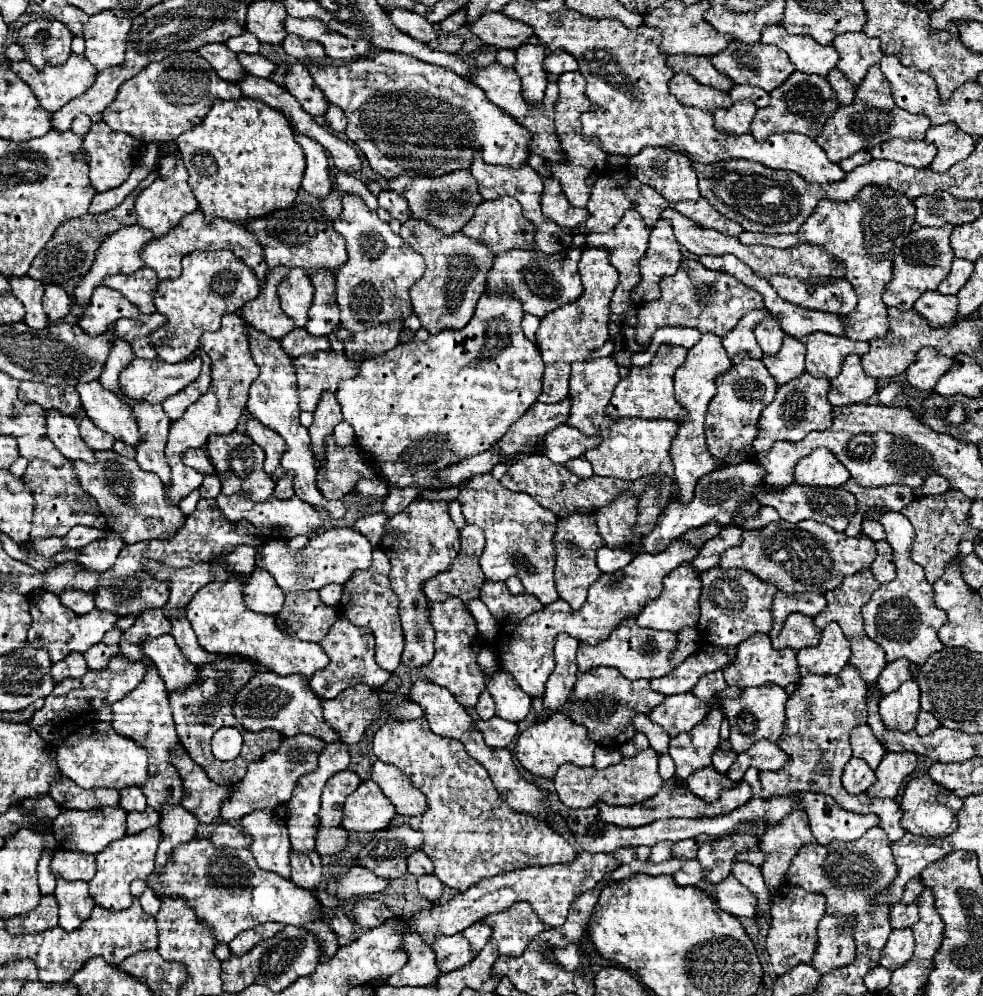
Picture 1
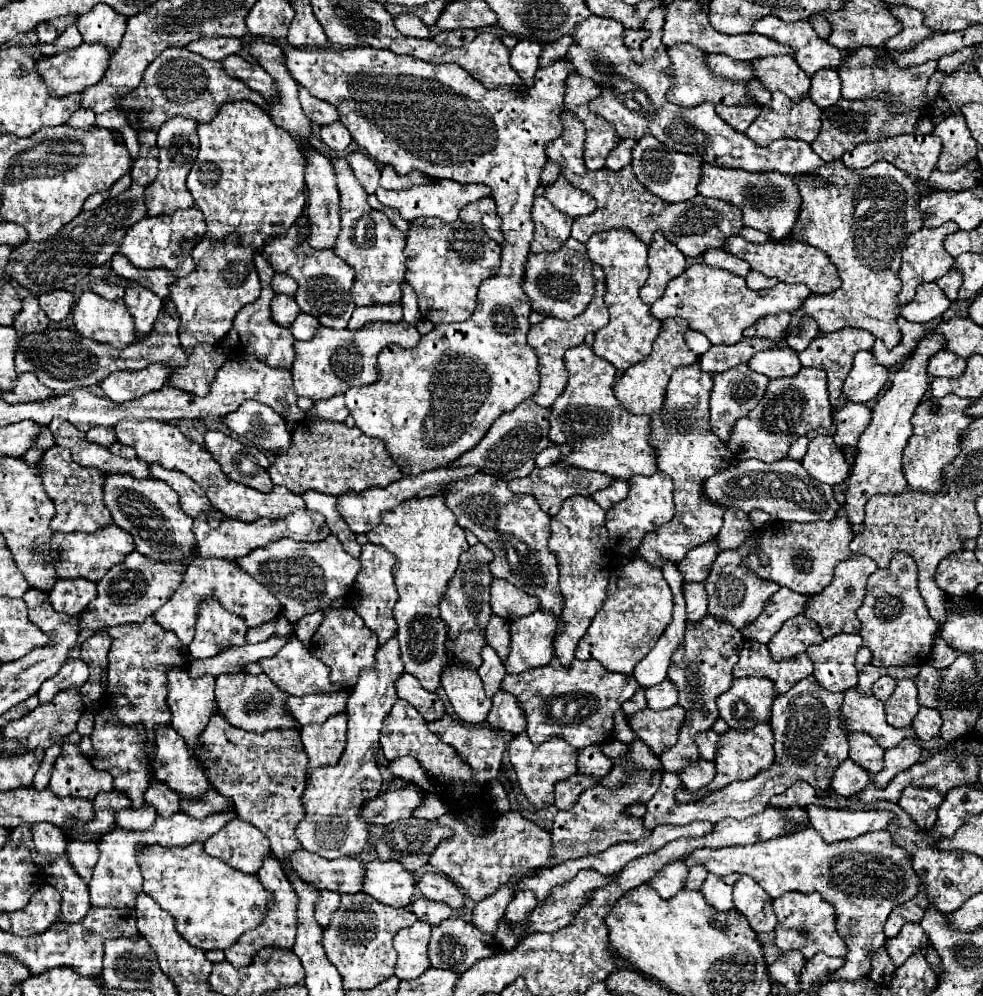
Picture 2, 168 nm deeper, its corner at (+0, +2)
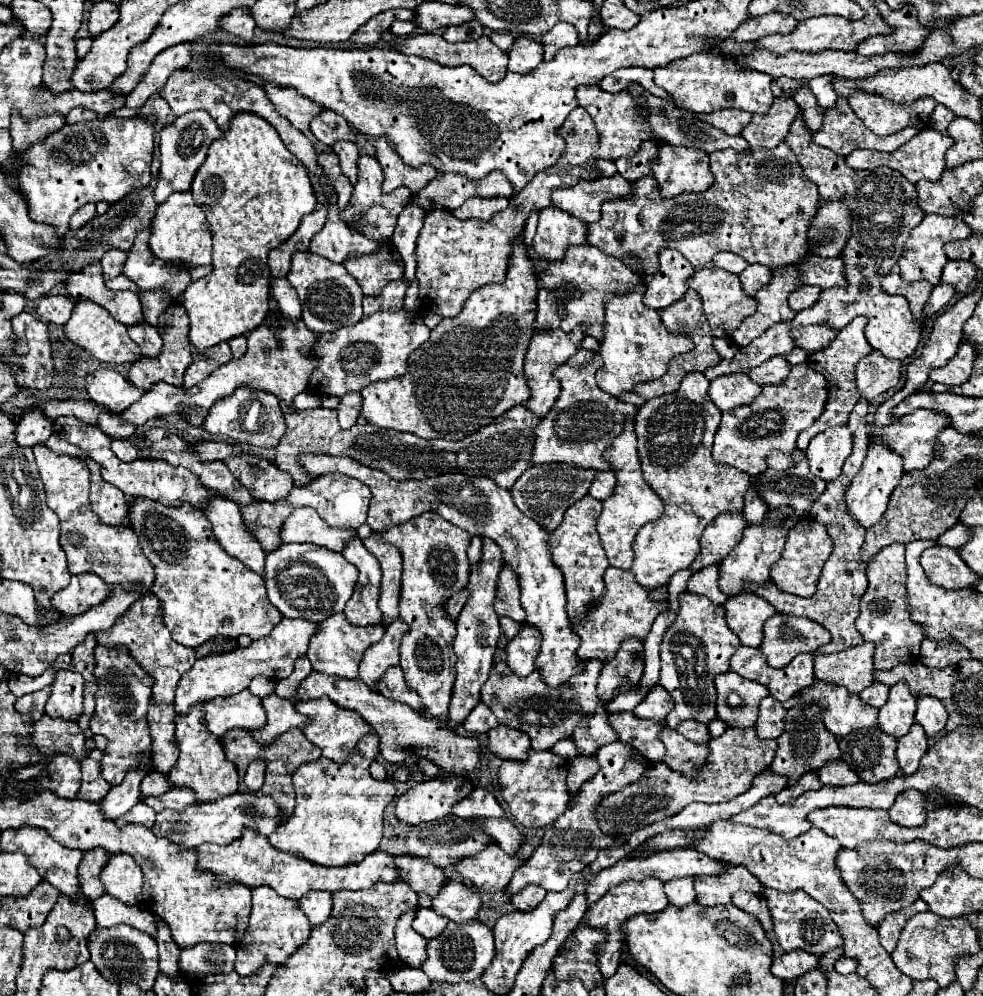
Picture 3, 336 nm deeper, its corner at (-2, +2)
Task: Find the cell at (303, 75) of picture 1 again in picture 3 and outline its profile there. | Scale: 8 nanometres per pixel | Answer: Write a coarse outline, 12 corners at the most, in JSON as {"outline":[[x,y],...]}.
{"outline":[[330,109],[312,117],[310,131],[324,145],[356,139],[346,119]]}

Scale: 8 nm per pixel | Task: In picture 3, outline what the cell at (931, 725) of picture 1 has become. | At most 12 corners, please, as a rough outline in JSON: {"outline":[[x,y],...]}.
{"outline":[[936,697],[918,699],[916,723],[934,739],[948,713]]}

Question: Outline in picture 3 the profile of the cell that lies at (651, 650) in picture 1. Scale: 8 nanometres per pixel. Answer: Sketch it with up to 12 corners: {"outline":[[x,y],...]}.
{"outline":[[608,567],[606,593],[572,625],[578,659],[610,661],[644,641],[668,601]]}

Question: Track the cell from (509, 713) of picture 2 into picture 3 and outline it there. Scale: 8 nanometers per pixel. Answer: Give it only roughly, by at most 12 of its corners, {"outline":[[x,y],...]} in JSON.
{"outline":[[498,725],[488,749],[502,759],[526,759],[530,737]]}

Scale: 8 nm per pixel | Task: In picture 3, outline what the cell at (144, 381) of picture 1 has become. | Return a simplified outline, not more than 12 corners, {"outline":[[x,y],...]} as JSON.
{"outline":[[114,369],[86,379],[88,397],[114,413],[140,401],[144,389]]}

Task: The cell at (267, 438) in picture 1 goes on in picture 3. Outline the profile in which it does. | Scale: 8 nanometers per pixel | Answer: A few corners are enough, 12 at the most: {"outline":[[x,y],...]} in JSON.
{"outline":[[236,389],[202,427],[274,447],[286,433],[278,399]]}

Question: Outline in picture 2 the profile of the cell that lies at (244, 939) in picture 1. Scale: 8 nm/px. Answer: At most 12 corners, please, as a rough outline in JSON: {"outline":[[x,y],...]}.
{"outline":[[268,857],[258,881],[272,893],[262,923],[228,947],[226,961],[244,967],[264,947],[292,949],[296,893]]}

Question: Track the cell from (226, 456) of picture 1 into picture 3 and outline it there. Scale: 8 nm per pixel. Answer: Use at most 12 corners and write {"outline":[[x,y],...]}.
{"outline":[[258,455],[224,465],[260,501],[294,487],[288,473]]}

